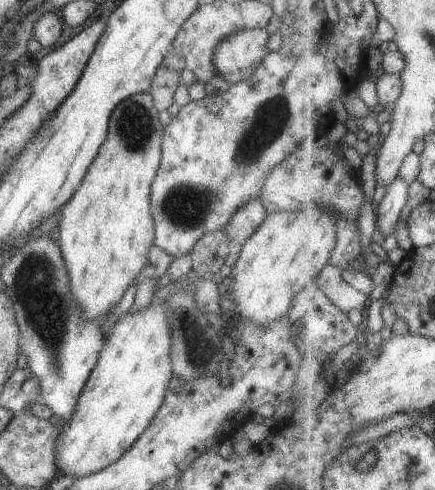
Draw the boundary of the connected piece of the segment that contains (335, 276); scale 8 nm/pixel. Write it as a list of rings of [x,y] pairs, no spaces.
[[[328,263],[317,278],[317,286],[320,287],[336,306],[346,312],[358,309],[362,310],[366,306],[368,296],[353,288],[342,278],[342,269],[336,265]]]

